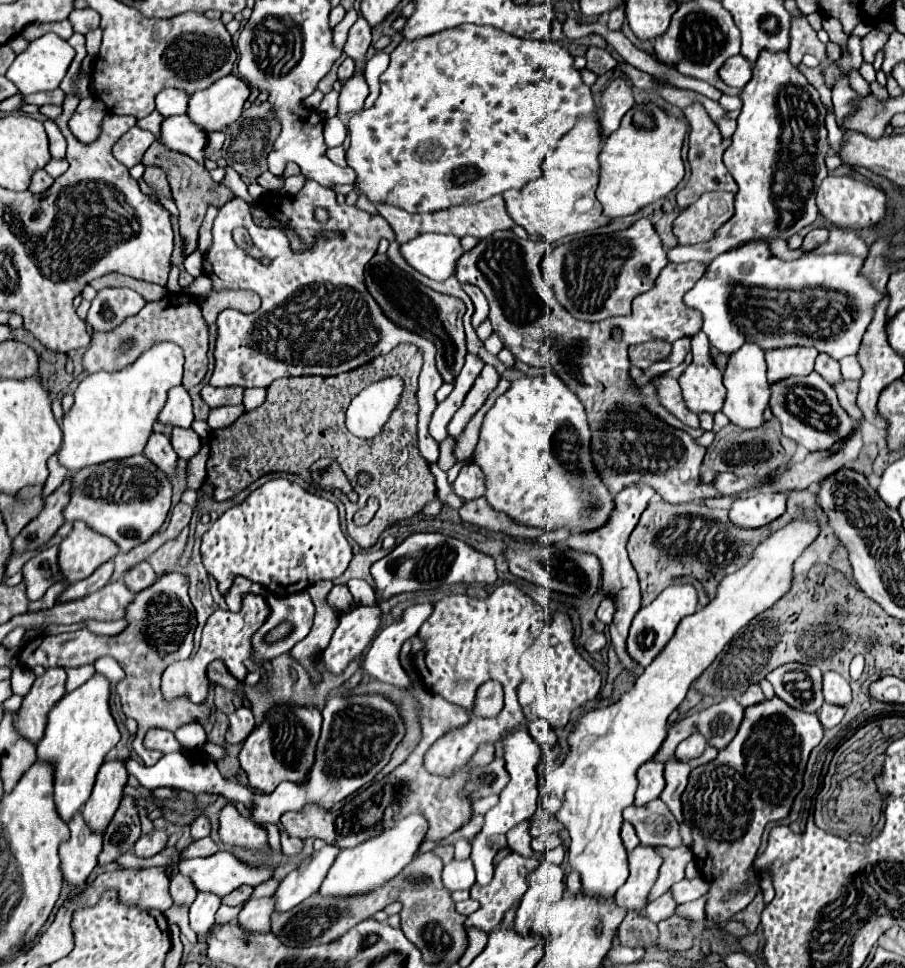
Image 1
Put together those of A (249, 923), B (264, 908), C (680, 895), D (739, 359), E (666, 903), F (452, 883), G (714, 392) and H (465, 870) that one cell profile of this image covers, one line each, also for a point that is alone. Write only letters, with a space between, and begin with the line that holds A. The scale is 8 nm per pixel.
A B
C
D
E
F H
G

